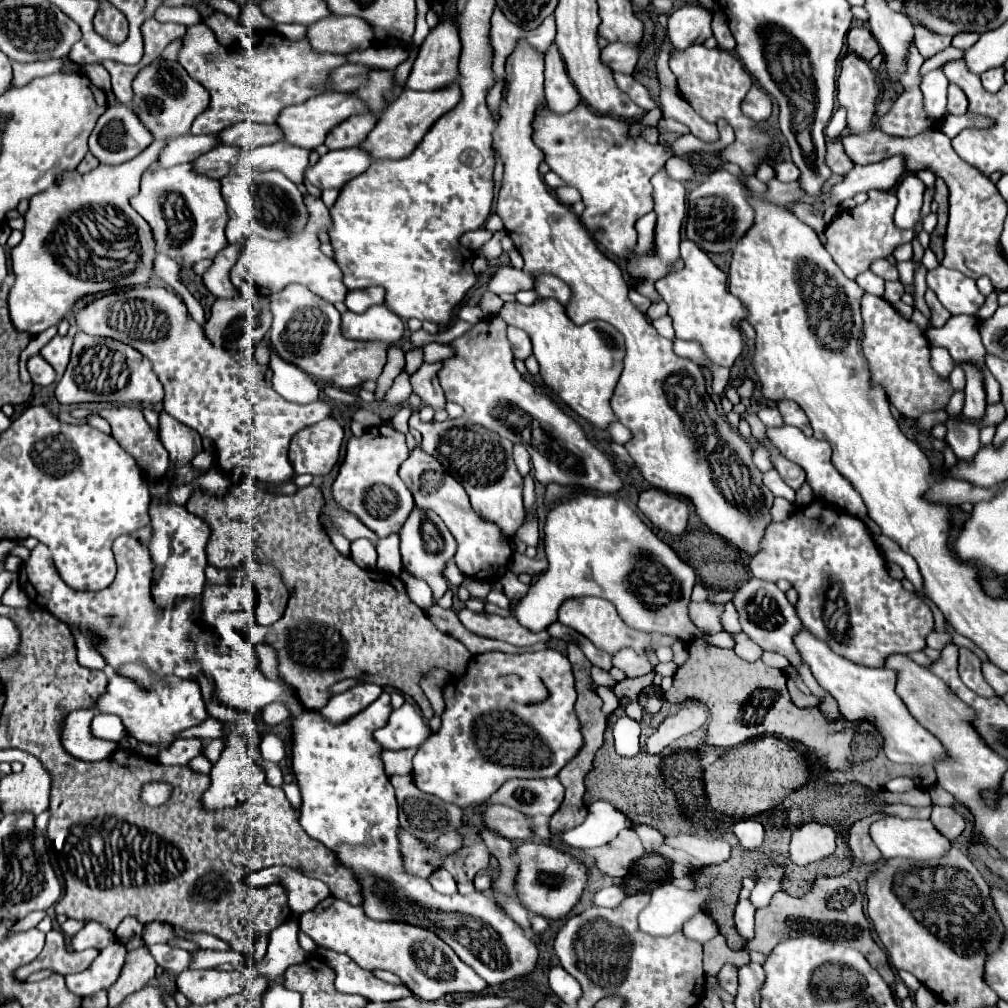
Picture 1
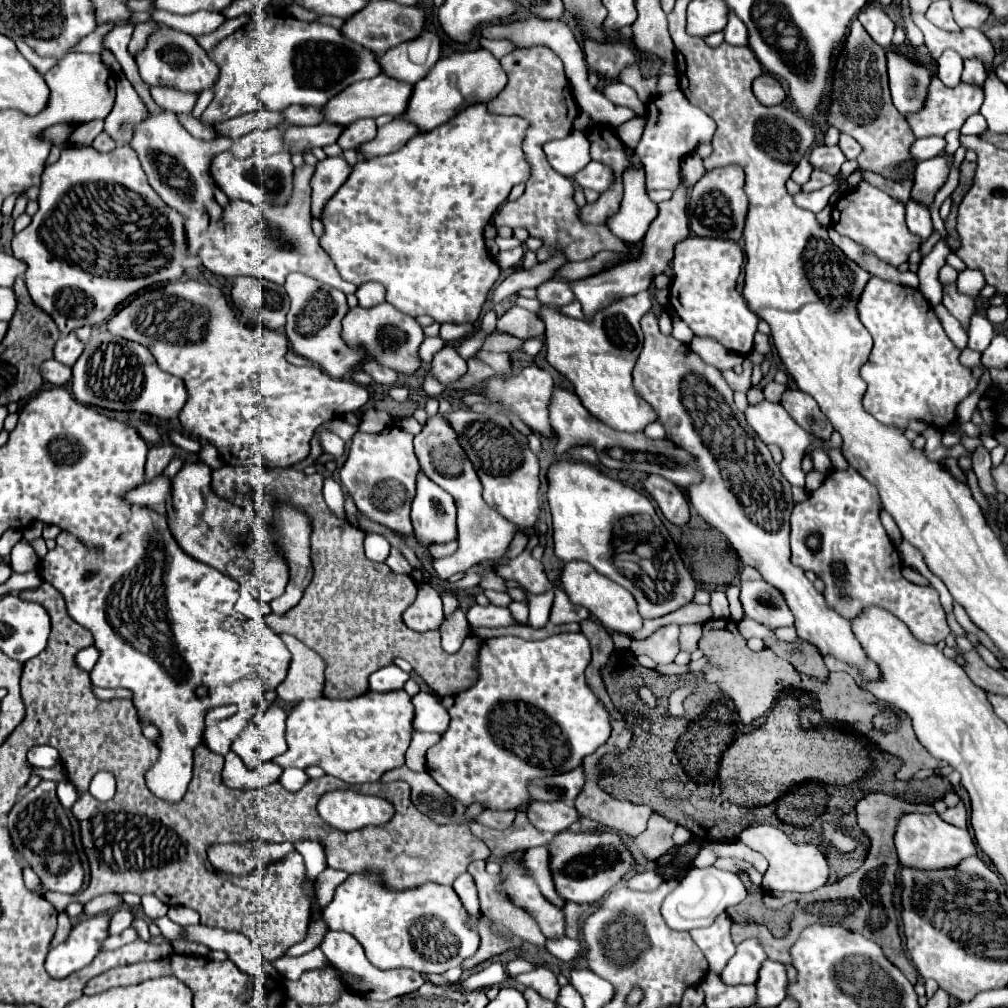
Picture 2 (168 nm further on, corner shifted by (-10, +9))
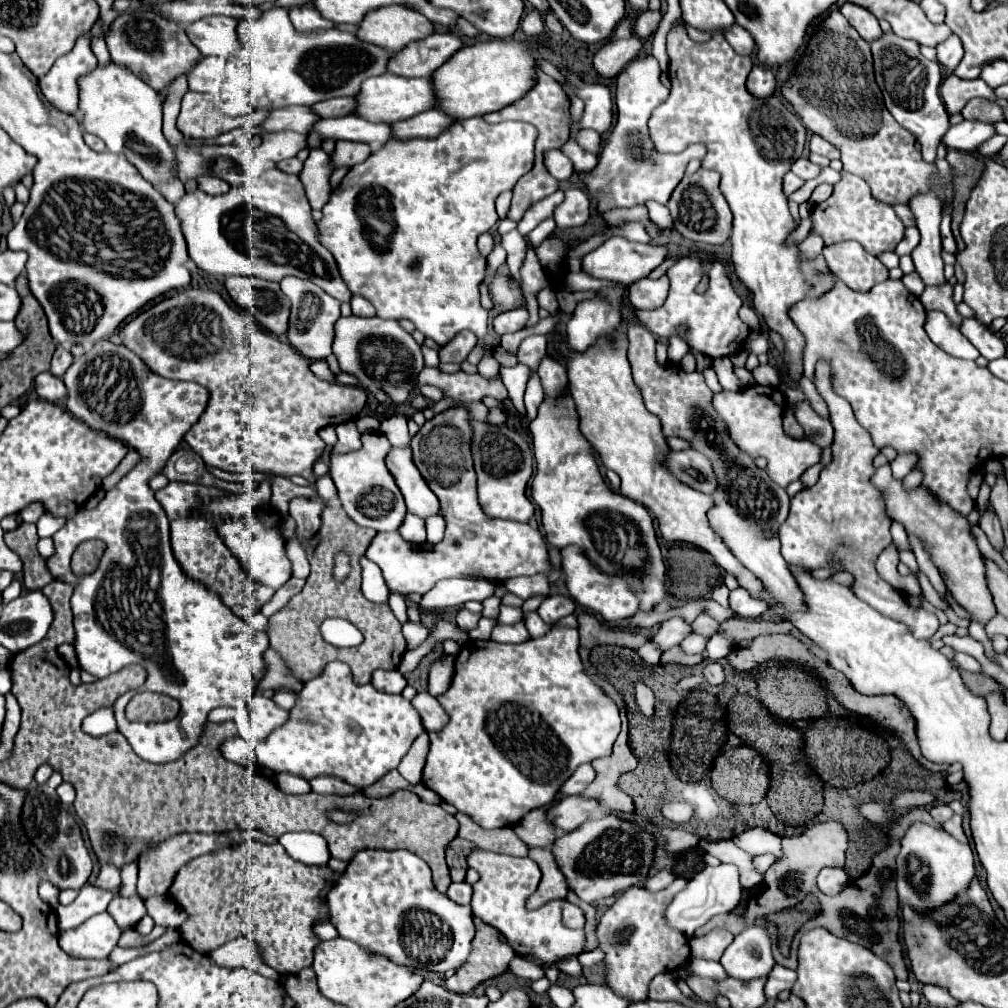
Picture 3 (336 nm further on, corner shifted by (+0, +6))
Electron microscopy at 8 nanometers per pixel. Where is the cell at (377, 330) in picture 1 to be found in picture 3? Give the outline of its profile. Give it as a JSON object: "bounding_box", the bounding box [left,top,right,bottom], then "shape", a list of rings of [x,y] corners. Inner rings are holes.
{"bounding_box":[333,317,423,403],"shape":[[[341,317],[335,323],[333,355],[339,359],[343,371],[359,377],[369,391],[383,389],[393,403],[405,403],[409,393],[415,389],[415,377],[423,369],[421,349],[399,321],[381,317]]]}

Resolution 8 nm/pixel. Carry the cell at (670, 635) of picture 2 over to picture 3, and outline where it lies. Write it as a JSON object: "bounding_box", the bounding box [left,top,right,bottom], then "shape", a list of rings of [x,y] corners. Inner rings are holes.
{"bounding_box":[651,617,691,653],"shape":[[[671,617],[671,619],[661,623],[659,631],[651,637],[651,641],[659,647],[661,653],[665,653],[667,649],[679,645],[689,633],[691,633],[691,625],[689,623],[685,623],[681,617]]]}

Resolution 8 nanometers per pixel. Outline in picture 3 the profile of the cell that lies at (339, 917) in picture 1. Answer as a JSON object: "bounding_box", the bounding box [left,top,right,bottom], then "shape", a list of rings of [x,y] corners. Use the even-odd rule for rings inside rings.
{"bounding_box":[327,849,475,973],"shape":[[[365,849],[349,861],[345,873],[335,881],[327,893],[329,921],[339,931],[339,937],[357,943],[359,947],[387,957],[397,965],[409,969],[423,969],[433,973],[445,973],[457,969],[467,961],[473,947],[475,925],[469,905],[457,905],[445,893],[439,893],[431,881],[431,869],[415,855],[405,849],[401,851],[371,851]]]}

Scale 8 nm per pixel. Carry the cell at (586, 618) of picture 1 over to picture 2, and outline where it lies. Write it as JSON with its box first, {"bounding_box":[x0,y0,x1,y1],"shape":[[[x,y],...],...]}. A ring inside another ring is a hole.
{"bounding_box":[561,560,643,634],"shape":[[[579,560],[567,562],[565,570],[561,574],[561,582],[563,582],[563,590],[567,592],[567,596],[571,598],[571,602],[579,604],[579,606],[585,606],[593,616],[599,618],[599,622],[609,632],[633,634],[633,632],[641,630],[643,618],[637,612],[637,602],[631,596],[631,592],[625,590],[623,586],[619,586],[617,582],[605,578],[597,570],[593,570],[593,566],[589,566],[587,562],[579,562]]]}

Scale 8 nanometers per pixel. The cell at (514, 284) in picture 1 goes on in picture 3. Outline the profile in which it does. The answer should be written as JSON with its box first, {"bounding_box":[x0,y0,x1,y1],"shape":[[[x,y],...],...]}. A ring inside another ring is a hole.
{"bounding_box":[581,237,667,285],"shape":[[[611,237],[605,243],[601,243],[597,249],[587,253],[581,261],[581,271],[595,279],[607,279],[607,281],[621,281],[625,285],[631,285],[639,279],[645,279],[655,267],[659,267],[667,257],[667,249],[659,245],[641,245],[641,243],[629,243],[621,237]]]}

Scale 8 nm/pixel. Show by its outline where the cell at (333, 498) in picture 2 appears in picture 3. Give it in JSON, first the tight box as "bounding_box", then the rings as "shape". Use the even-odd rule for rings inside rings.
{"bounding_box":[123,287,367,485],"shape":[[[195,287],[181,289],[173,297],[143,309],[131,321],[125,323],[123,345],[137,353],[151,371],[167,379],[195,381],[209,391],[209,401],[199,421],[187,431],[185,441],[203,457],[207,465],[219,467],[231,473],[275,473],[281,477],[301,475],[315,485],[313,463],[323,455],[325,445],[317,431],[325,425],[337,425],[358,418],[364,408],[367,395],[359,387],[341,383],[329,383],[317,379],[309,371],[309,361],[299,357],[285,341],[267,333],[255,323],[253,317],[233,311],[219,293],[203,291]]]}

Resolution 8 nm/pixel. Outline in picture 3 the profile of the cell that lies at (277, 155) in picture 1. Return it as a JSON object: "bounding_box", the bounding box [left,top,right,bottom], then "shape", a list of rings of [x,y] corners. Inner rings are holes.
{"bounding_box":[311,115,389,143],"shape":[[[345,115],[339,119],[327,119],[327,121],[317,121],[311,127],[311,133],[319,133],[325,139],[349,139],[349,141],[365,141],[365,143],[373,143],[373,141],[387,141],[389,139],[389,125],[387,123],[369,123],[363,121],[357,115]]]}

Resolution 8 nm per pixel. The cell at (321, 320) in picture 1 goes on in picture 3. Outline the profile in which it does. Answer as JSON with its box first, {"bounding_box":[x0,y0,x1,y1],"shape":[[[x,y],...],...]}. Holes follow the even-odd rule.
{"bounding_box":[281,277,341,361],"shape":[[[283,277],[281,279],[281,291],[291,301],[291,317],[289,317],[289,329],[287,329],[287,341],[289,345],[303,355],[305,359],[317,361],[327,359],[331,355],[331,341],[333,341],[333,325],[341,317],[339,313],[339,301],[327,295],[323,289],[319,289],[315,283],[299,277]]]}

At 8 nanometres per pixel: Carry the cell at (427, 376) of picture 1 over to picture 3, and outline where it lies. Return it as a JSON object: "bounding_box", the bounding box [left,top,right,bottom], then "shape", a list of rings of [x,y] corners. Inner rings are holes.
{"bounding_box":[439,333,477,363],"shape":[[[457,333],[457,337],[453,337],[447,345],[443,345],[439,349],[439,359],[441,363],[461,363],[465,361],[467,353],[475,347],[477,343],[477,337],[473,333]]]}

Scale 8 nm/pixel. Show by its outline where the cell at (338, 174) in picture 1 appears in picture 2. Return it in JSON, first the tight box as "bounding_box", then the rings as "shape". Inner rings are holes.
{"bounding_box":[359,118,421,160],"shape":[[[393,118],[389,124],[379,128],[375,140],[361,146],[359,154],[365,160],[369,160],[373,156],[383,156],[383,154],[395,152],[401,146],[405,146],[405,142],[409,142],[409,138],[413,138],[419,132],[421,130],[417,130],[417,126],[413,126],[411,122],[405,122],[405,118]]]}

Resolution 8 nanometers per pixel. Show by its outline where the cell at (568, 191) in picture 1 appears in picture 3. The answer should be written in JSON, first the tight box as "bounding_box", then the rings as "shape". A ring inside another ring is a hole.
{"bounding_box":[555,189,591,229],"shape":[[[583,189],[565,191],[565,201],[555,209],[555,223],[559,229],[581,227],[589,219],[591,199]]]}

